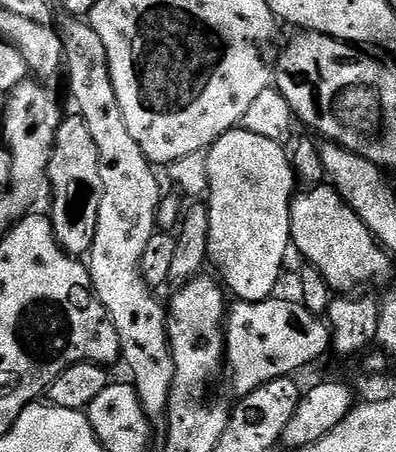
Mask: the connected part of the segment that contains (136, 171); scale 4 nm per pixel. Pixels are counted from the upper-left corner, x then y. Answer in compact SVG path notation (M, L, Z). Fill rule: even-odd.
M64 16L58 25L60 41L64 43L64 66L68 70L68 90L76 101L79 117L86 120L86 128L90 128L90 136L94 136L94 144L98 144L98 160L102 172L102 204L98 204L98 228L94 228L94 244L88 249L86 265L92 281L92 291L96 299L102 303L108 314L108 321L114 324L120 341L120 357L123 365L132 369L130 384L136 390L142 410L146 412L148 421L157 435L164 436L168 432L168 401L172 395L174 384L174 356L172 346L168 342L168 312L165 303L159 302L154 290L148 286L140 271L143 252L146 244L157 233L158 223L156 212L160 209L162 191L156 179L153 163L138 148L138 140L130 136L130 128L126 128L126 120L122 116L122 108L118 104L118 96L114 92L114 80L110 76L110 68L106 60L106 48L94 32L91 21L80 16Z

